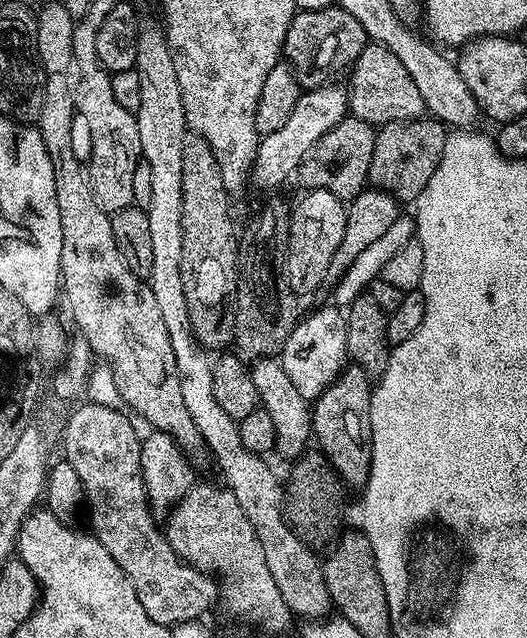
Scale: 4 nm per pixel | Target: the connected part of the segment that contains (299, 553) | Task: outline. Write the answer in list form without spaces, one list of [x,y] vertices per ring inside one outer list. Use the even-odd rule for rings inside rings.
[[[142,25],[137,32],[137,43],[139,44],[139,52],[137,53],[136,69],[139,72],[139,84],[143,84],[141,89],[139,108],[137,109],[137,123],[139,124],[139,144],[141,145],[141,156],[143,161],[151,168],[151,204],[147,208],[149,215],[149,223],[151,224],[151,272],[147,279],[151,292],[155,292],[155,300],[159,303],[159,312],[163,316],[163,324],[167,326],[167,336],[171,338],[171,352],[175,354],[175,372],[179,376],[179,392],[183,396],[183,404],[187,404],[187,412],[191,412],[191,418],[195,420],[195,426],[201,432],[201,438],[204,445],[209,446],[209,450],[213,453],[213,458],[217,461],[217,466],[221,469],[221,474],[224,485],[235,496],[235,500],[239,500],[239,508],[243,508],[243,512],[247,512],[247,520],[251,520],[251,528],[255,528],[255,536],[259,536],[259,544],[263,544],[263,557],[267,559],[267,569],[270,570],[272,578],[275,580],[275,585],[279,587],[279,596],[283,596],[283,600],[287,604],[290,615],[301,617],[301,620],[321,620],[324,619],[331,610],[332,602],[329,593],[327,592],[326,582],[323,580],[323,572],[319,565],[319,558],[316,558],[314,551],[310,546],[301,539],[300,536],[293,532],[289,527],[289,522],[285,518],[283,509],[283,482],[277,474],[264,462],[262,455],[253,450],[248,450],[244,446],[244,440],[241,439],[241,428],[238,419],[227,416],[227,412],[223,412],[223,408],[219,408],[219,404],[215,400],[215,388],[211,385],[211,376],[213,375],[213,362],[207,353],[204,346],[197,342],[196,336],[193,334],[191,320],[188,319],[187,299],[183,294],[183,280],[180,279],[180,264],[183,260],[183,140],[187,133],[185,125],[185,113],[183,112],[183,96],[179,92],[179,76],[175,76],[175,60],[173,59],[173,50],[169,47],[169,42],[165,39],[165,31],[160,25],[145,26]]]

